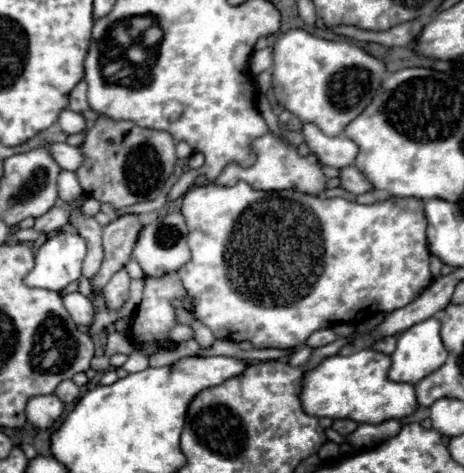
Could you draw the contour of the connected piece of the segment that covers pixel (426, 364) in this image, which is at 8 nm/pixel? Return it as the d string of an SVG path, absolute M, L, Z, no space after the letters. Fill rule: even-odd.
M434 318L422 320L420 324L414 324L412 328L404 330L404 334L398 336L398 346L394 350L392 358L392 366L388 370L388 378L394 382L408 382L408 384L416 384L420 382L424 376L432 374L436 368L440 368L446 360L448 352L440 340L440 322Z

